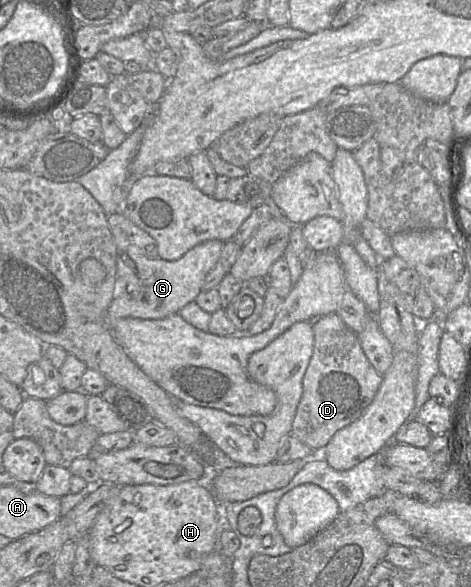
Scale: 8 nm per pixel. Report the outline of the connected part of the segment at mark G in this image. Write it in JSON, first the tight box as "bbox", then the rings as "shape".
{"bbox":[106,240,224,329],"shape":[[[208,240],[173,261],[117,249],[113,300],[106,315],[110,329],[111,324],[119,318],[161,319],[178,313],[201,292],[206,275],[219,261],[223,245],[224,242],[220,240]]]}

